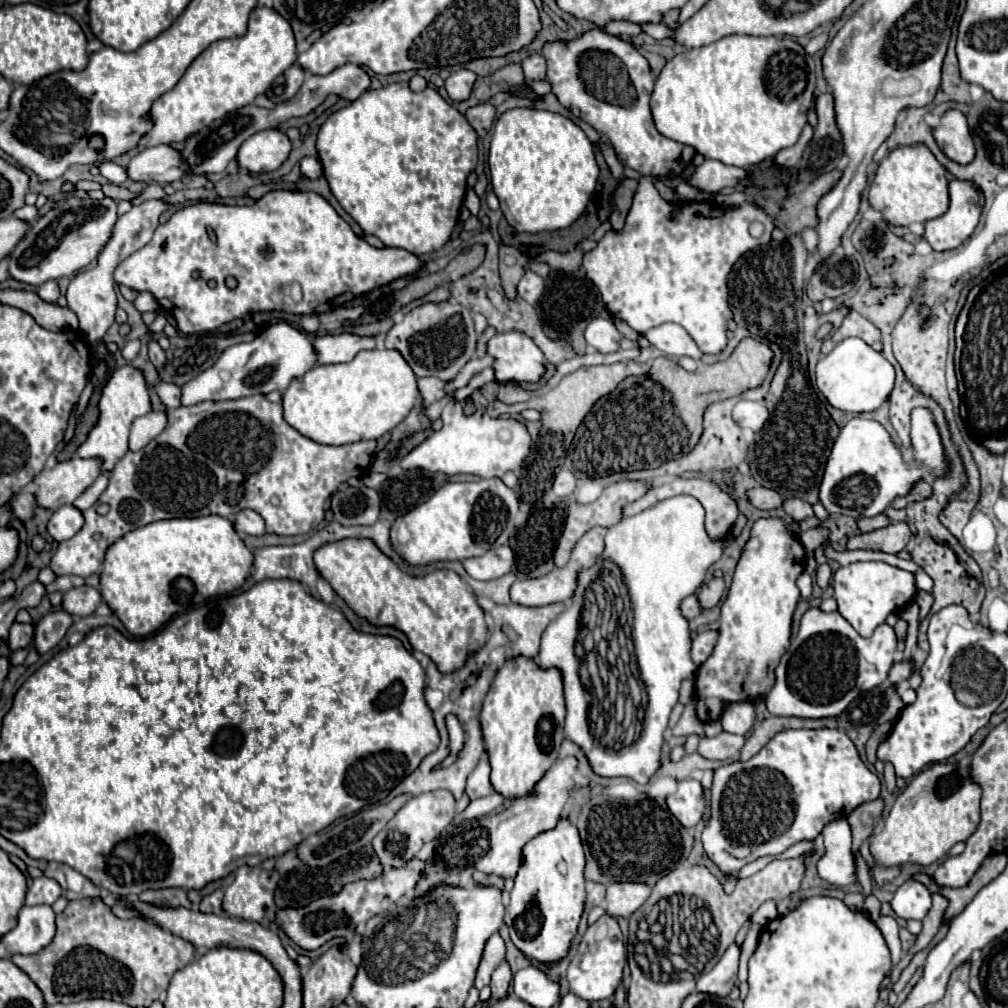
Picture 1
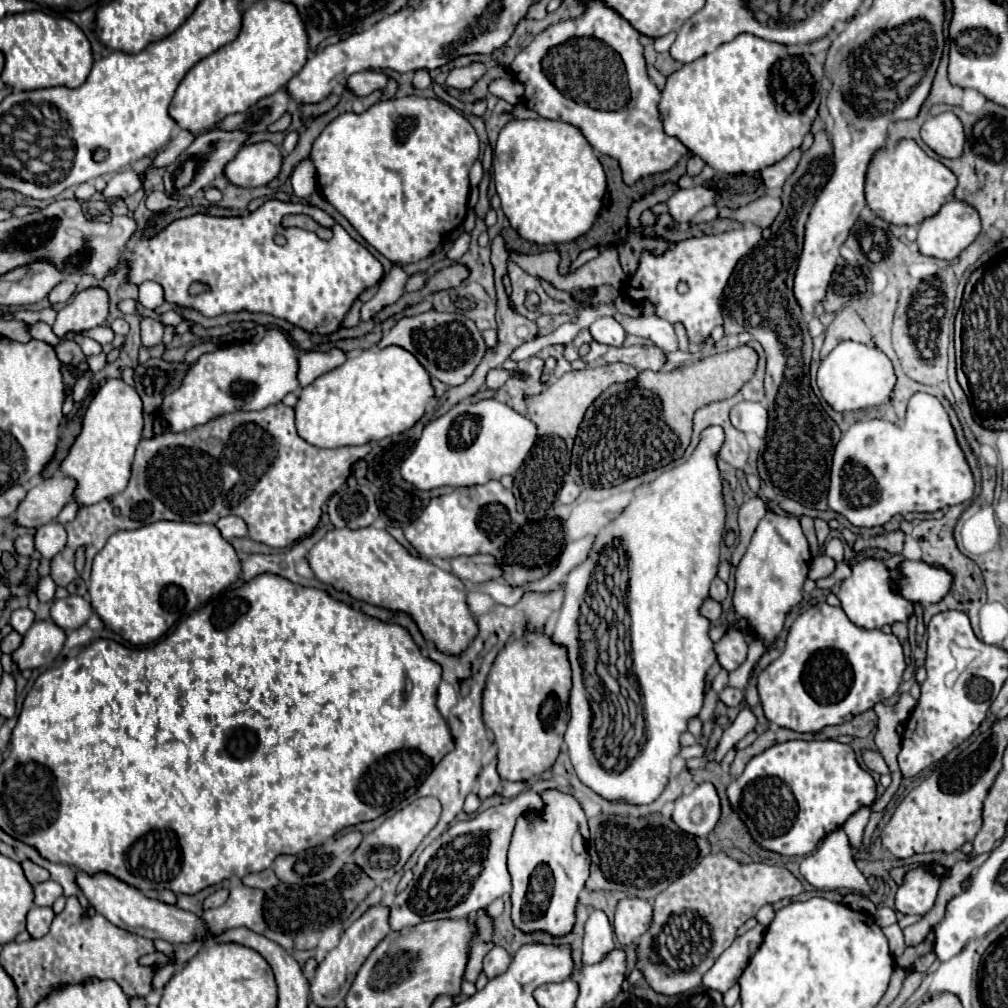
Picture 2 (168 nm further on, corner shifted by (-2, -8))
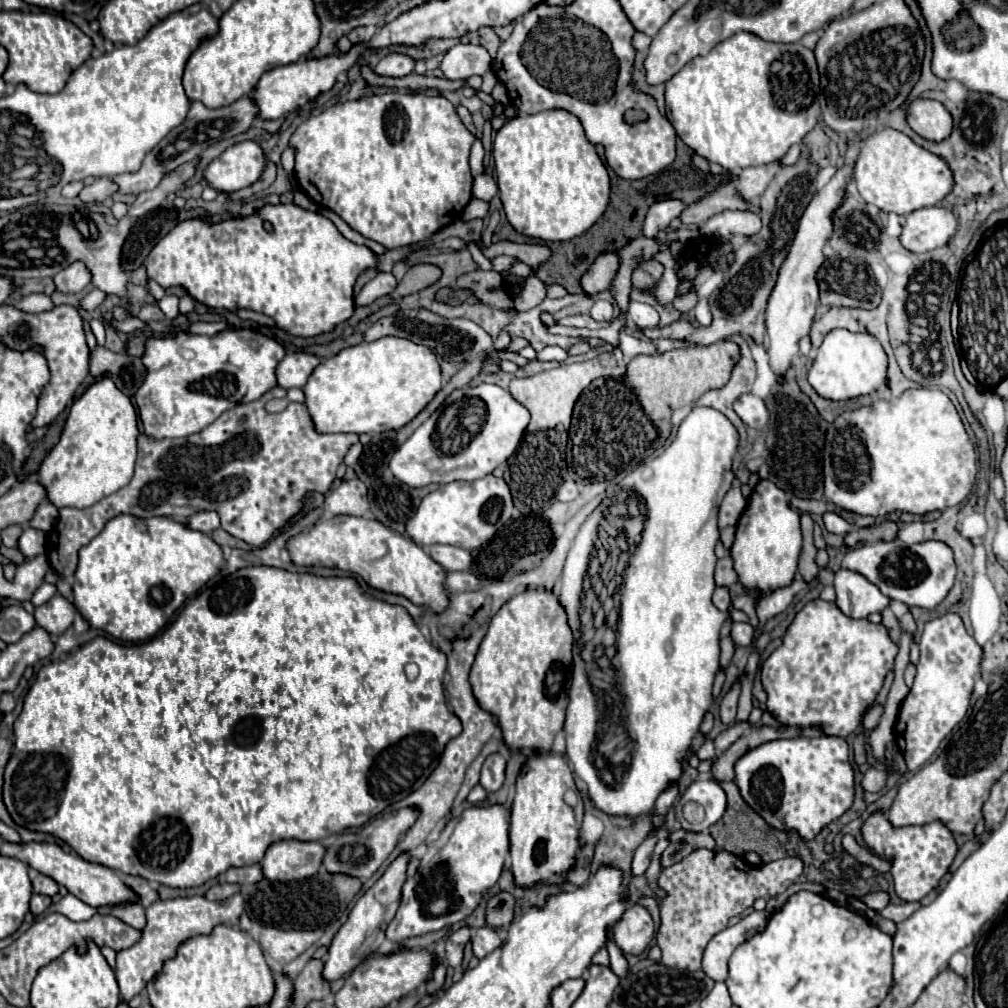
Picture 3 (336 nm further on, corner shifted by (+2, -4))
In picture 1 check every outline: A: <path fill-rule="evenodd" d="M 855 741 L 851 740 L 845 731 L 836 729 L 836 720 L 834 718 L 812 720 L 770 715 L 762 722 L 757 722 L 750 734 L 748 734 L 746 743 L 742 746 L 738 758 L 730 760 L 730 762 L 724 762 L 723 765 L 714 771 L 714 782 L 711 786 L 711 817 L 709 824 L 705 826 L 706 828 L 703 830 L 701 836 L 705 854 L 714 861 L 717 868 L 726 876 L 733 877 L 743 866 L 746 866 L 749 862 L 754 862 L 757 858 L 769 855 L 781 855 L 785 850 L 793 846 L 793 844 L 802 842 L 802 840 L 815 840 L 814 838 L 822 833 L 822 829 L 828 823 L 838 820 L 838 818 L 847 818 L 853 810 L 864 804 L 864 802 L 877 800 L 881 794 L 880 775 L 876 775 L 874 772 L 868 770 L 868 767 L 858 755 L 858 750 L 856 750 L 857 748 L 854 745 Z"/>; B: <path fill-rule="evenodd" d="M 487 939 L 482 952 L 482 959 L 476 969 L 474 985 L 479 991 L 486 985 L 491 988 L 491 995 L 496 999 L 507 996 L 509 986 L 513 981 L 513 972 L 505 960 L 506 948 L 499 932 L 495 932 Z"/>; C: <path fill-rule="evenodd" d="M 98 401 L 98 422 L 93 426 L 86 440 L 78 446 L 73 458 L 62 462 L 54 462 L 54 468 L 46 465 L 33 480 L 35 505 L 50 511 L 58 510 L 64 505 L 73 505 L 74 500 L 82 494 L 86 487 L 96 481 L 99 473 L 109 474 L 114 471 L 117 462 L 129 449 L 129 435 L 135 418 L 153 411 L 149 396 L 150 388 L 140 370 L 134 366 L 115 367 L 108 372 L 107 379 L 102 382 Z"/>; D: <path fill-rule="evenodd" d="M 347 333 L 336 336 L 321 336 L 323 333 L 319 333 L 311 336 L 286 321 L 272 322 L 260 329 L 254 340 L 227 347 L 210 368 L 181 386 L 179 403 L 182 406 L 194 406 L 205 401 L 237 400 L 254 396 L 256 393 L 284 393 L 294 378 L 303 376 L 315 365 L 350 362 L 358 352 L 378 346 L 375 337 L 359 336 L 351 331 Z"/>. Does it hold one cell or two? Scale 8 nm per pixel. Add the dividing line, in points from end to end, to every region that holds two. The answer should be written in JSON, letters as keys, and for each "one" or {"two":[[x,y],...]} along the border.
{"A":{"two":[[835,729],[830,727],[782,729],[753,755],[744,761],[737,759]]},"B":{"two":[[504,959],[491,972],[489,984]]},"C":{"two":[[75,455],[95,459],[98,462],[99,472]]},"D":{"two":[[313,336],[312,347],[316,355],[315,364]]}}

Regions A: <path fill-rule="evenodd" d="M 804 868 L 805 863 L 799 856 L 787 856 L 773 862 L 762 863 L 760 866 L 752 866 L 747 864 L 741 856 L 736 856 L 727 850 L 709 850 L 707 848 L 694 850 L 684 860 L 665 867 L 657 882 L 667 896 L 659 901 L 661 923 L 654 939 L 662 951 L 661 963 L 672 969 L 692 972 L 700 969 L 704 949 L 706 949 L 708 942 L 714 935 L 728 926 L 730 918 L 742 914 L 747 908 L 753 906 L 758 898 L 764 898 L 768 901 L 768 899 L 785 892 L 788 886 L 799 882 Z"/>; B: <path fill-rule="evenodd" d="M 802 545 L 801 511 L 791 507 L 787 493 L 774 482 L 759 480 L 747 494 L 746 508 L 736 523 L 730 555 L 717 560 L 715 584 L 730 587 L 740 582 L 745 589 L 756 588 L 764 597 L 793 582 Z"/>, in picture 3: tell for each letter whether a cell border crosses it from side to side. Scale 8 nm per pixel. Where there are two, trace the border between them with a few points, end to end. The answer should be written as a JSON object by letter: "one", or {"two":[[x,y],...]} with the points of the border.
{"A":"one","B":{"two":[[730,554],[732,566],[739,581]]}}

